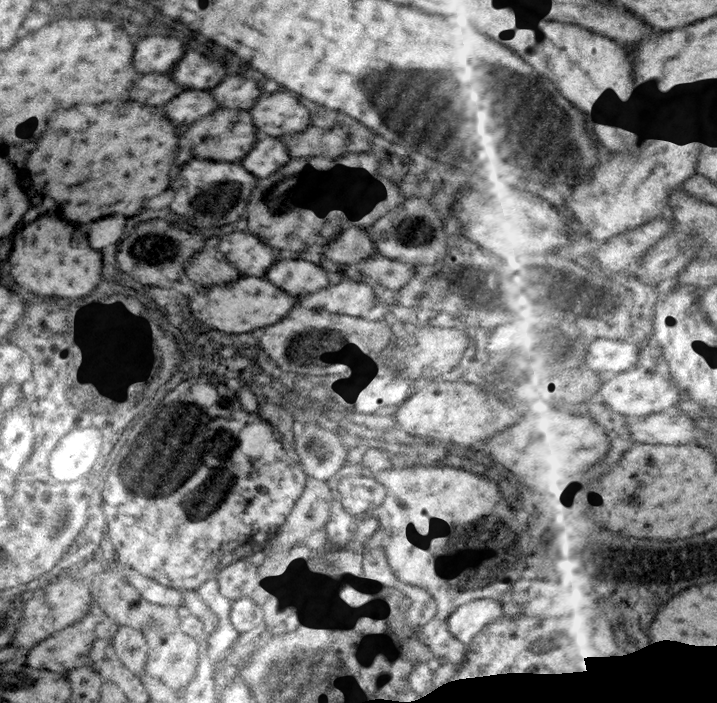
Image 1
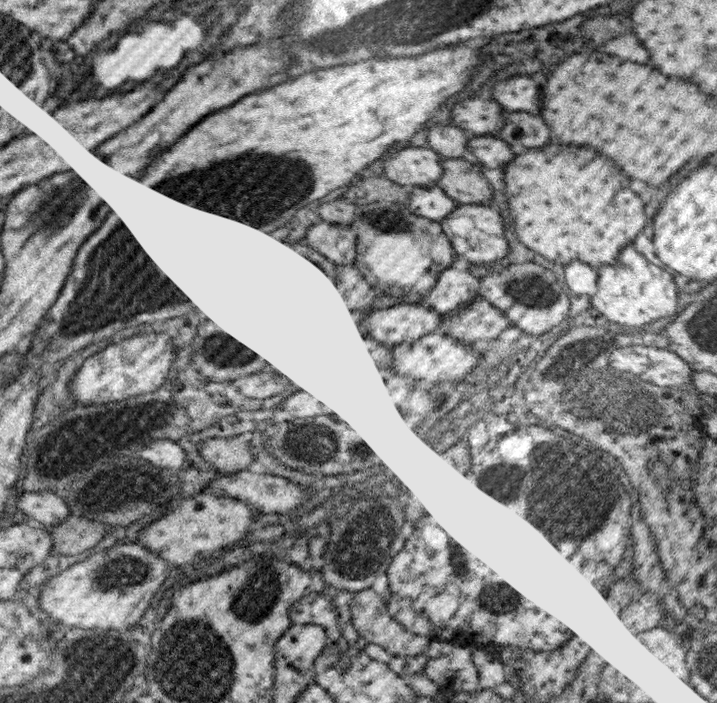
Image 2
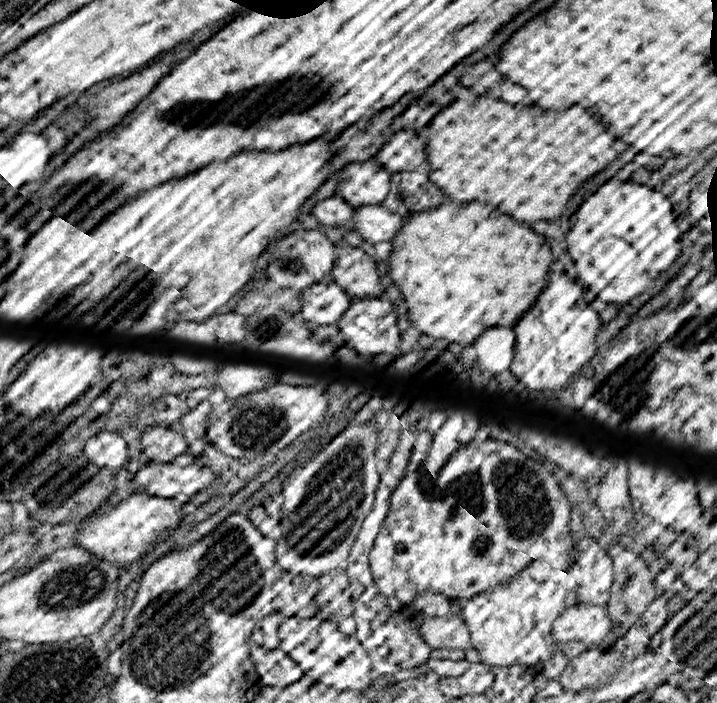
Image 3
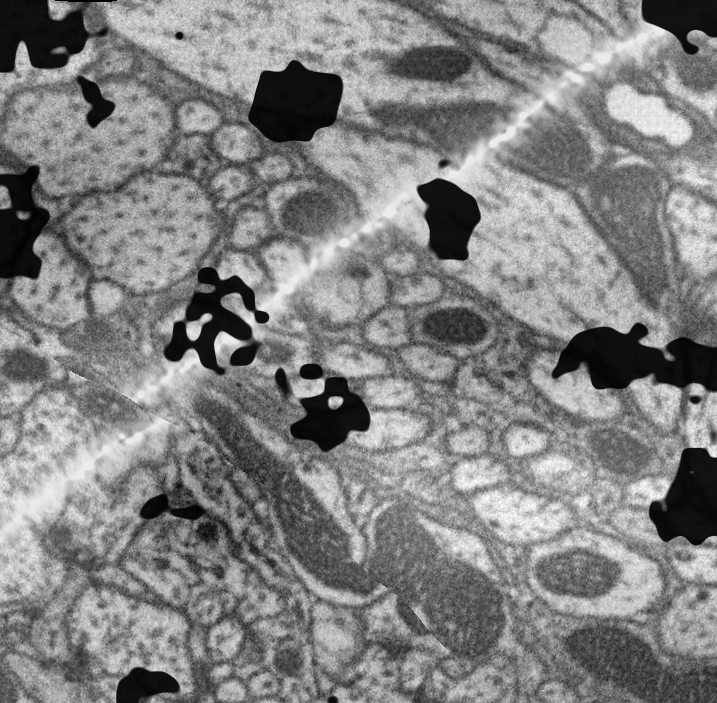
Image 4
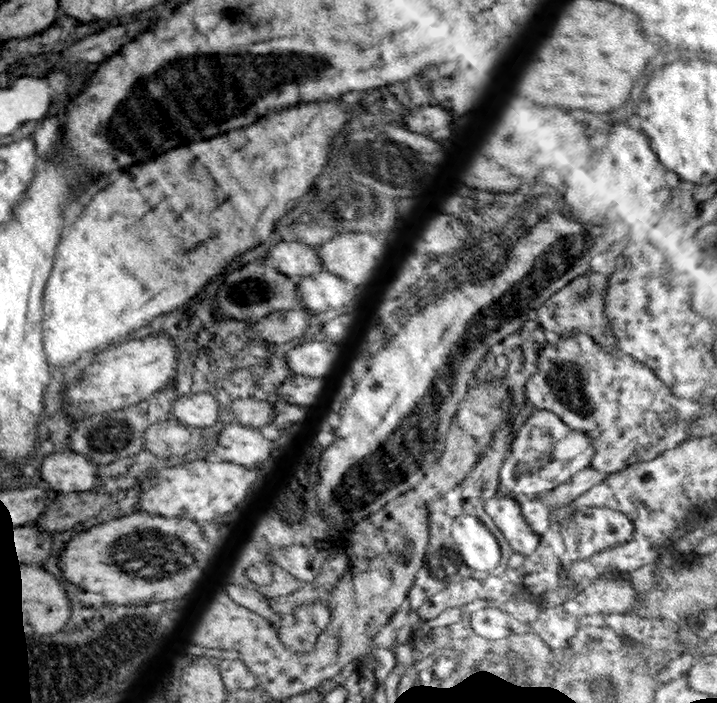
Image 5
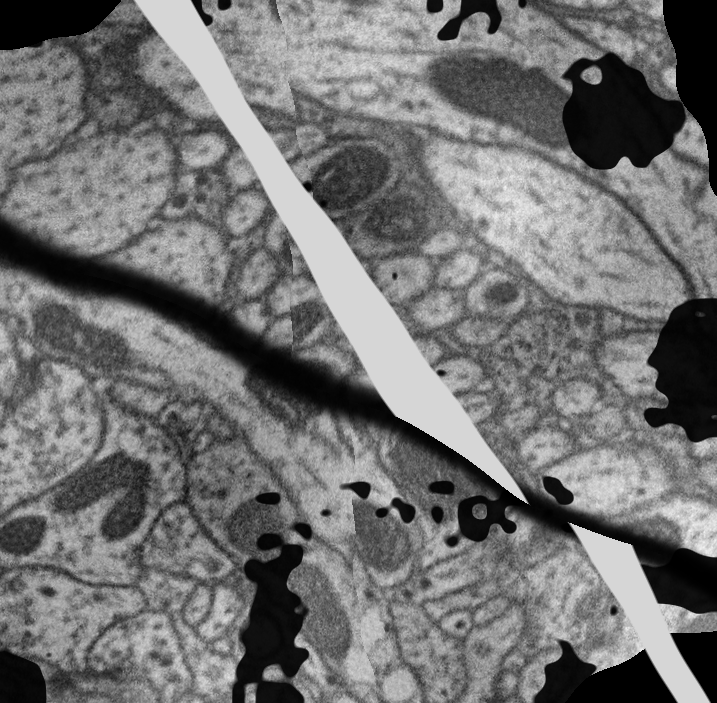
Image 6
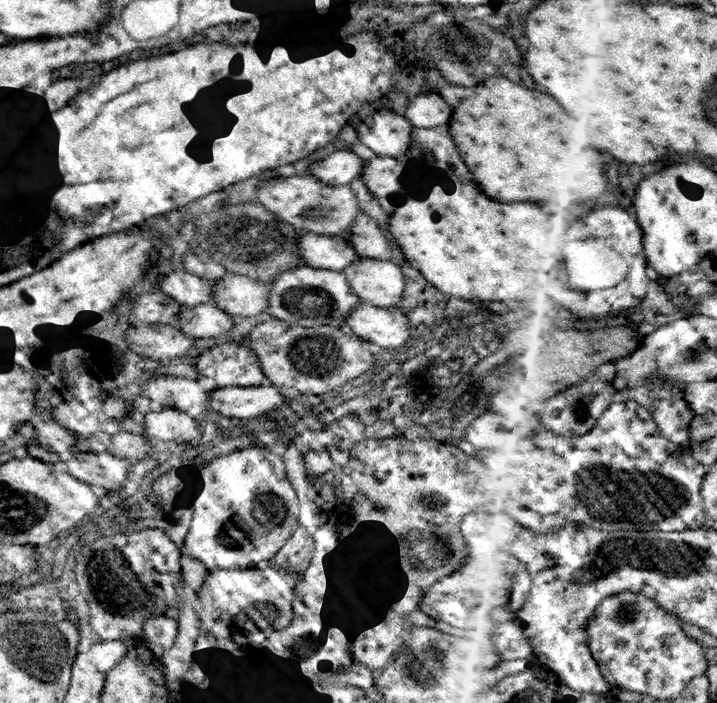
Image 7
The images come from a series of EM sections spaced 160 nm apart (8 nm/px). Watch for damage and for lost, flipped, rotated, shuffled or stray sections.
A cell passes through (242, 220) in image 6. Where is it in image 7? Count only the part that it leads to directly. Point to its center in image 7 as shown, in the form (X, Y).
(383, 176)

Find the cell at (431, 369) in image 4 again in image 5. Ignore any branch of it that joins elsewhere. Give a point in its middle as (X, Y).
(284, 325)

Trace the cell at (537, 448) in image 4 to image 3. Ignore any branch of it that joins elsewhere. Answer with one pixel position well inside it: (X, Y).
(108, 450)

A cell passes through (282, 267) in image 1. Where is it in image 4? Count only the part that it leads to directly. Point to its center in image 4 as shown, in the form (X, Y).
(347, 361)

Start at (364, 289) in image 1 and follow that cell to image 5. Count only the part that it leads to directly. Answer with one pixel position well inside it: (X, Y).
(319, 359)

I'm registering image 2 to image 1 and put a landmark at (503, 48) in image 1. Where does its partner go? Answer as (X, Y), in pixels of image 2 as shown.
(178, 153)

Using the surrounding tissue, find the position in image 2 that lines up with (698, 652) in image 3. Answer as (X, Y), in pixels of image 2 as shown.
(715, 670)

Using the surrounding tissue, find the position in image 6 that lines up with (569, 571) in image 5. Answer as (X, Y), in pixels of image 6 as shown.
(172, 675)

